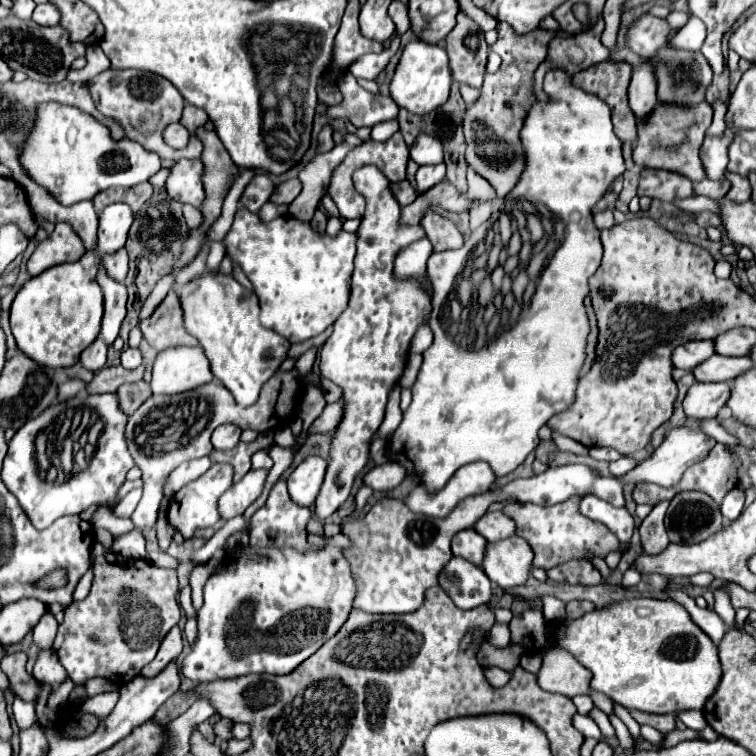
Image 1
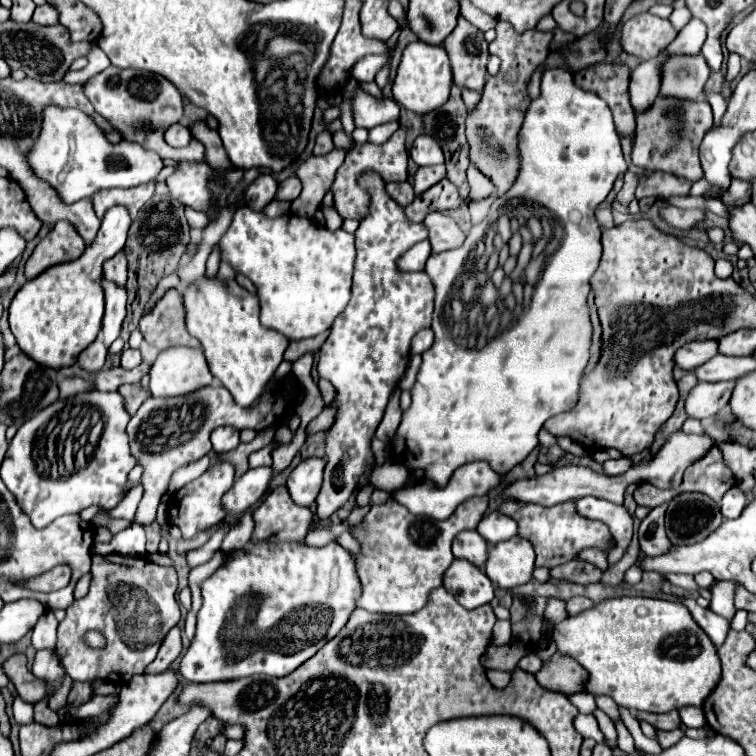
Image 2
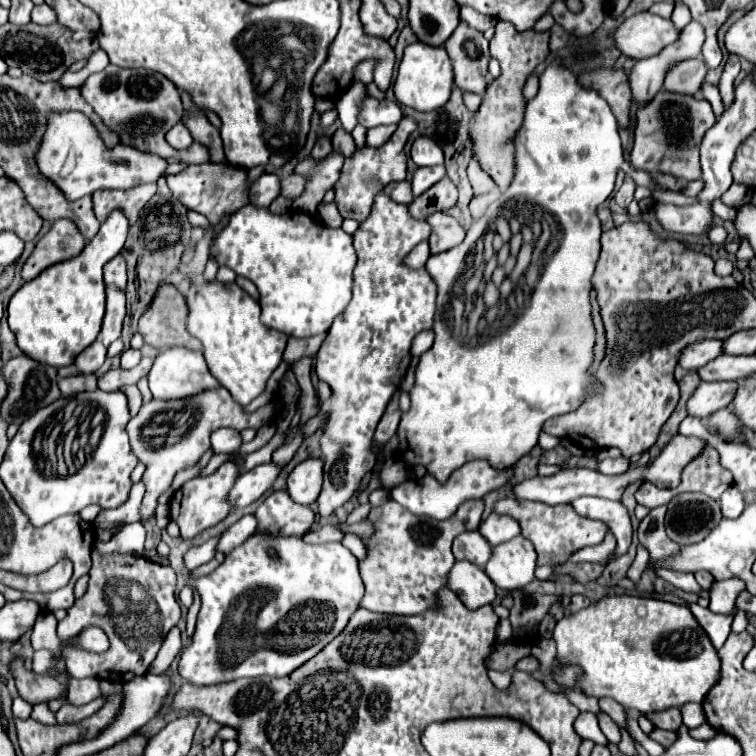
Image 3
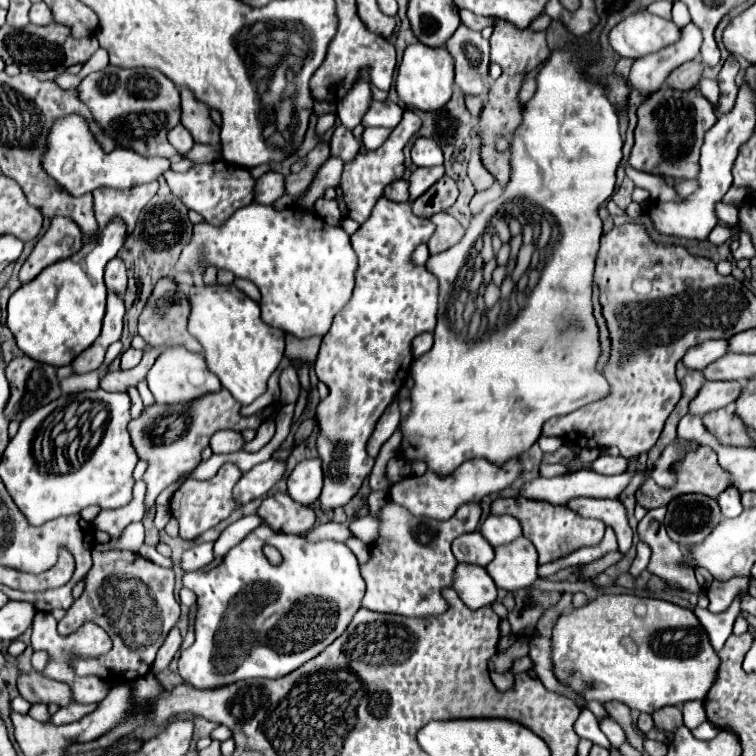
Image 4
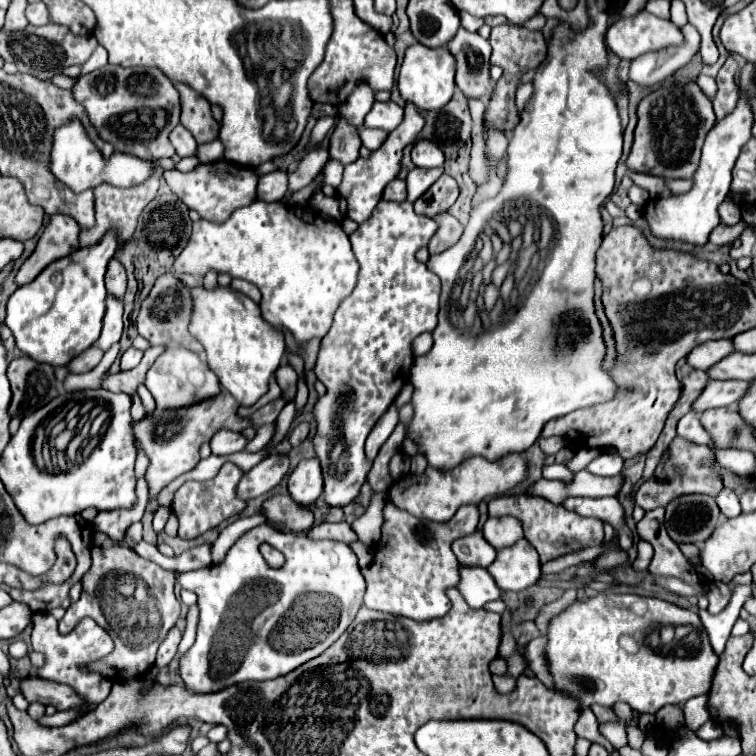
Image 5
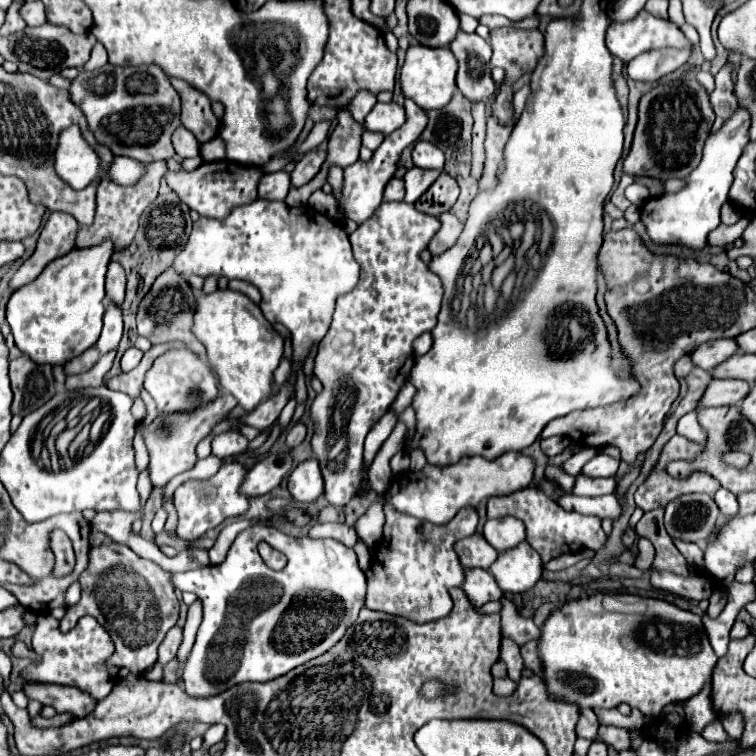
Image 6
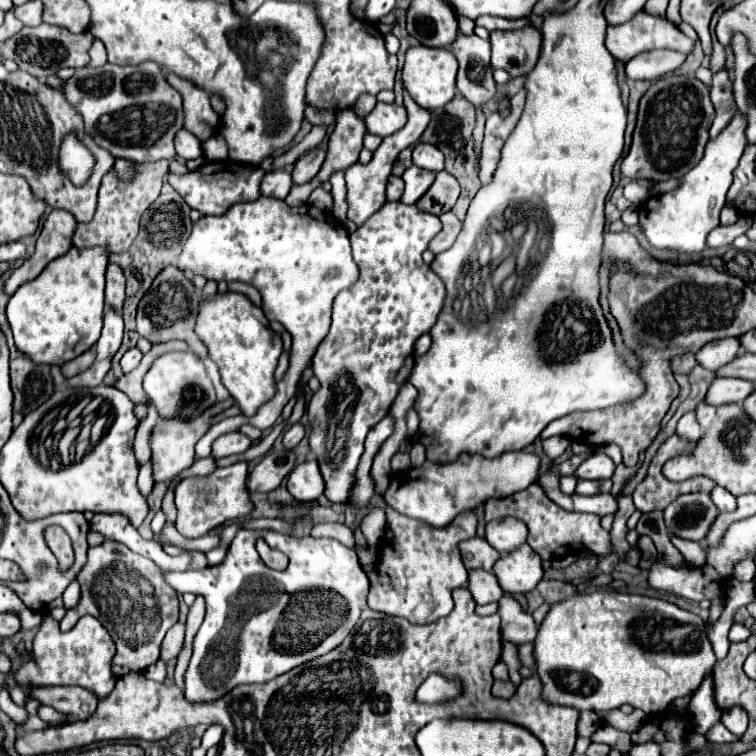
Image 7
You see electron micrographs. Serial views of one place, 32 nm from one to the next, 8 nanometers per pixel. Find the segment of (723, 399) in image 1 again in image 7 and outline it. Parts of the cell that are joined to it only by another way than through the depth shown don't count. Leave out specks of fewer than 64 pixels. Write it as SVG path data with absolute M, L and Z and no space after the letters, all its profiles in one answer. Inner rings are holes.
M714 378L714 382L708 388L706 400L708 404L742 404L748 394L754 390L754 384L742 378Z

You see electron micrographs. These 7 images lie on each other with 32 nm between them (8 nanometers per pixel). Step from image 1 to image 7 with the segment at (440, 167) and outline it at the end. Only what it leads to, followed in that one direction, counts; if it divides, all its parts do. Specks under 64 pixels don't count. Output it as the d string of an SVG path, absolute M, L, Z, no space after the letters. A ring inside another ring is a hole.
M410 166L402 174L402 178L406 182L406 188L404 188L404 194L402 194L400 202L402 204L416 204L426 194L426 190L432 186L434 176L436 176L436 172L424 172L422 168Z

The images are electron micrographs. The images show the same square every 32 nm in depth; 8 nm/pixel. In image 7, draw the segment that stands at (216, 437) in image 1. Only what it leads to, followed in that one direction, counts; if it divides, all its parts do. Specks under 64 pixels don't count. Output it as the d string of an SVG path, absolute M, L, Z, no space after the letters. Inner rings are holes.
M232 432L232 434L224 434L220 436L214 444L212 444L212 456L214 458L222 458L222 456L230 456L230 454L242 454L252 446L252 440L248 436L244 436L242 432Z

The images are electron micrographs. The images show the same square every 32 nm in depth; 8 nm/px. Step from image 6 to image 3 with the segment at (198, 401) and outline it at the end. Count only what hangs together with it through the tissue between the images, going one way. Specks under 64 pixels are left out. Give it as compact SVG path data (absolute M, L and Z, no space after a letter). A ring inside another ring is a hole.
M182 346L166 348L158 354L158 358L148 374L148 382L150 382L150 390L156 400L184 400L184 398L196 396L204 390L212 390L212 388L220 386L218 380L210 374L202 352L192 352Z

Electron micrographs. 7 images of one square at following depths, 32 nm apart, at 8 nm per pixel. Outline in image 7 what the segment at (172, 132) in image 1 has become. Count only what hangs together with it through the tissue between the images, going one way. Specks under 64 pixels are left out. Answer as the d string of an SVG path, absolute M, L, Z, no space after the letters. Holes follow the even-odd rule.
M180 130L176 134L174 144L176 144L176 154L184 160L196 160L202 156L202 142L188 130Z

